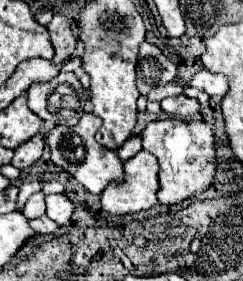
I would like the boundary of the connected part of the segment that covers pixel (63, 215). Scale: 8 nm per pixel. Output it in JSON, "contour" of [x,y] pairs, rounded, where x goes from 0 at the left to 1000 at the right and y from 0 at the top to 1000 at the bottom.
{"contour":[[[210,690],[185,698],[185,726],[193,726],[193,769],[235,790],[243,804],[267,804],[292,776],[300,754],[300,726],[267,690]]]}

